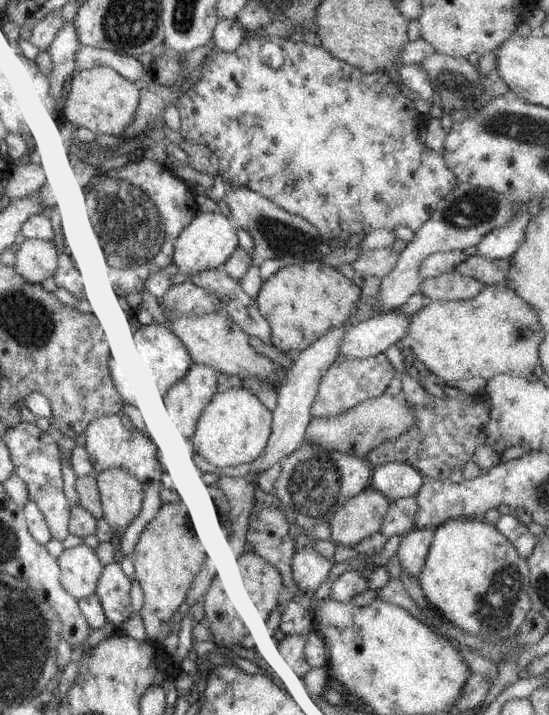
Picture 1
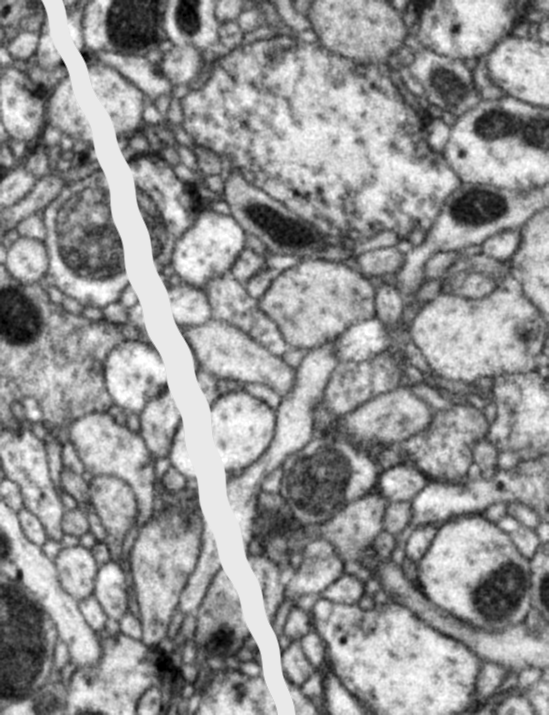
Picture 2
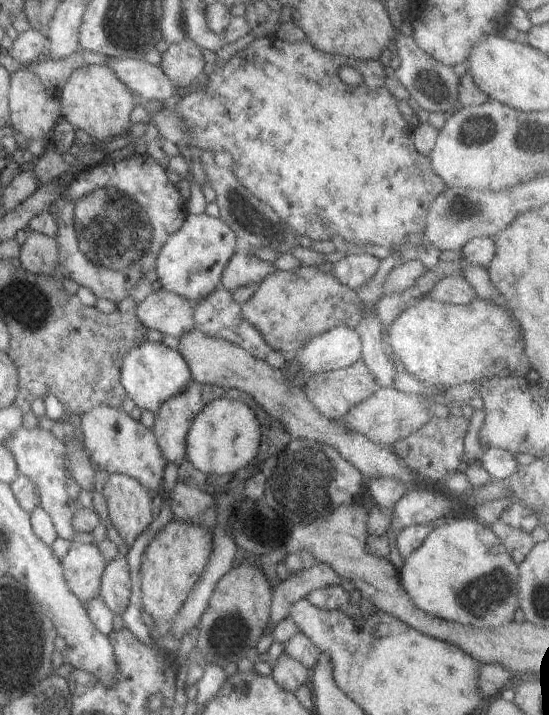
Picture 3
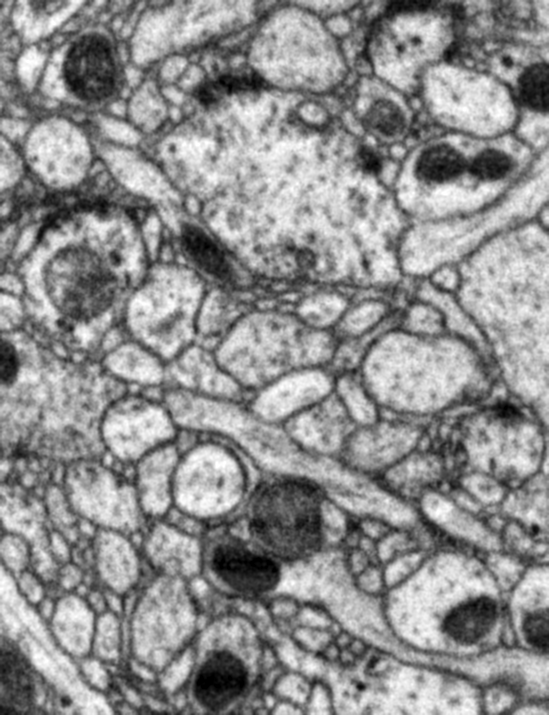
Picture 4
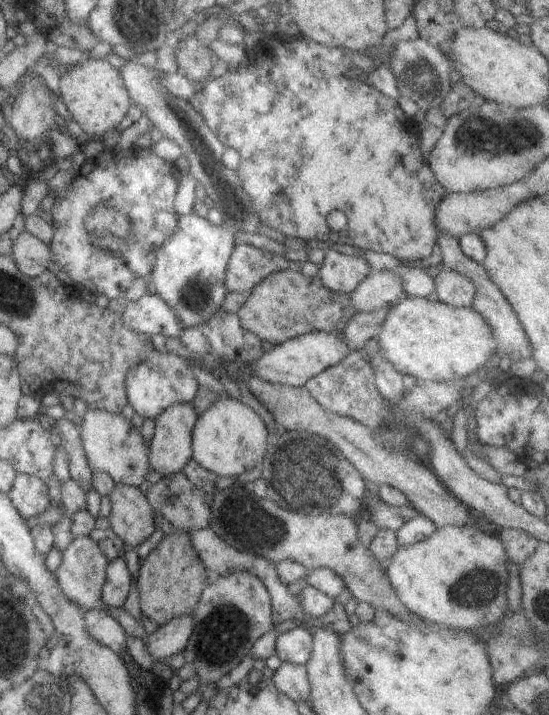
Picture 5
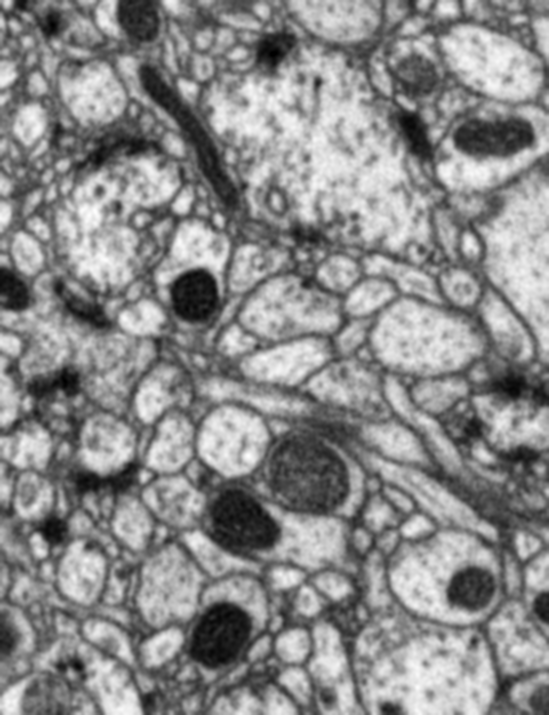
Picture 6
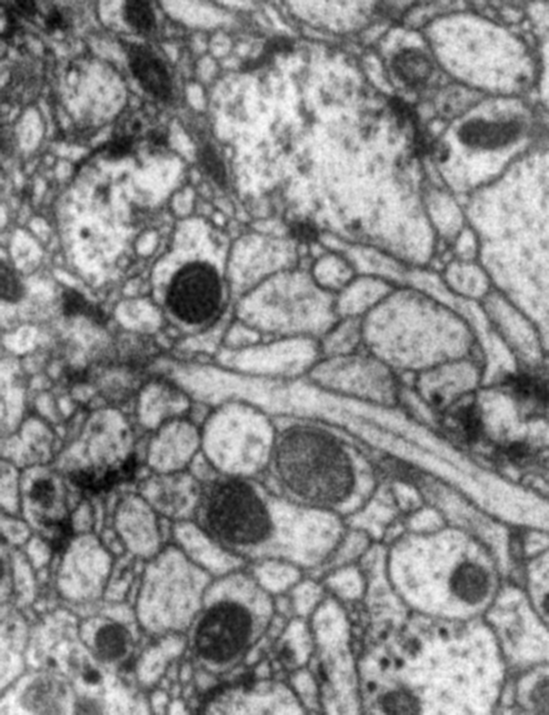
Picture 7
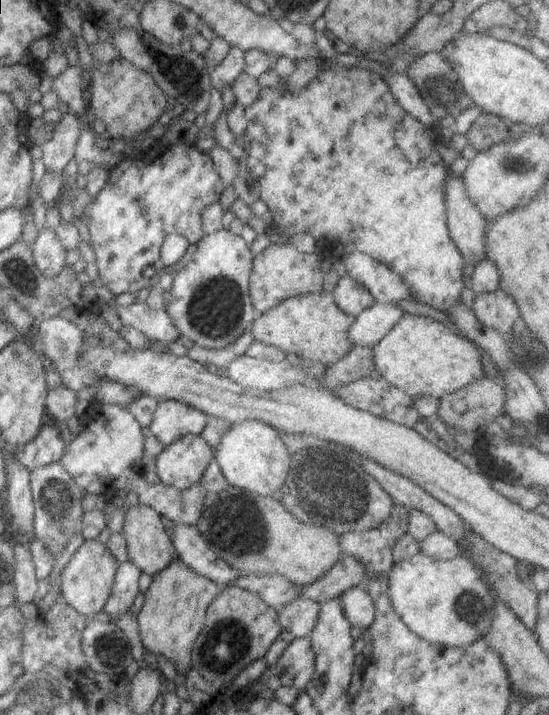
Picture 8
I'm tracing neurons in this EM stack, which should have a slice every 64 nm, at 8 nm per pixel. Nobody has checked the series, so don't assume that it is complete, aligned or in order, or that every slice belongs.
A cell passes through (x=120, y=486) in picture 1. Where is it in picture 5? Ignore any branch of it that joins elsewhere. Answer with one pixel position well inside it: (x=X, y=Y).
(x=131, y=518)

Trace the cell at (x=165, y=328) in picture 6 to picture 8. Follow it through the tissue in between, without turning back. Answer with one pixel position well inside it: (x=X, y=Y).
(x=156, y=325)

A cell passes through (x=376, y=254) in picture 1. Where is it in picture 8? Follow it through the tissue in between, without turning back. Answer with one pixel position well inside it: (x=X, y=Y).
(x=351, y=299)

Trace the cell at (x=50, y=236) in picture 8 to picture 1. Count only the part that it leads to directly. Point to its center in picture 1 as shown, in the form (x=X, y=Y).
(x=35, y=261)

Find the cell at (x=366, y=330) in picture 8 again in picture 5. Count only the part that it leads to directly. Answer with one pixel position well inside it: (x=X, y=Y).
(x=379, y=288)

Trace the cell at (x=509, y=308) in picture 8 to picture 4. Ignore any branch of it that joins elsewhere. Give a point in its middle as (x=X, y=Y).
(x=421, y=320)

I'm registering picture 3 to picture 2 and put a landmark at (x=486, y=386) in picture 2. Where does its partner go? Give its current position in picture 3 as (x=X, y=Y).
(x=472, y=391)

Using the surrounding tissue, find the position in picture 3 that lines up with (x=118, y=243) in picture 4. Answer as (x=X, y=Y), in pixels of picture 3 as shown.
(x=151, y=192)

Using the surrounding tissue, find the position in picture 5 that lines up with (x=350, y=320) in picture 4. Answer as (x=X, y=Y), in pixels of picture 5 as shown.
(x=378, y=284)

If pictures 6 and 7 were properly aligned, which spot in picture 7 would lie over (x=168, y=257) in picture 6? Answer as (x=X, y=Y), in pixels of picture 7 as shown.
(x=169, y=254)

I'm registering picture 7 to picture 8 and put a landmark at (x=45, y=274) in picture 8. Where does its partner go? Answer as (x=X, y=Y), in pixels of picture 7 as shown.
(x=21, y=271)

